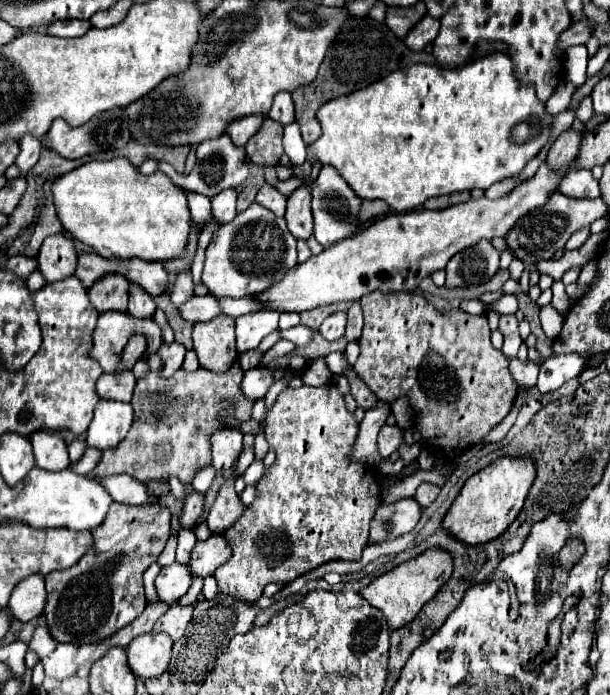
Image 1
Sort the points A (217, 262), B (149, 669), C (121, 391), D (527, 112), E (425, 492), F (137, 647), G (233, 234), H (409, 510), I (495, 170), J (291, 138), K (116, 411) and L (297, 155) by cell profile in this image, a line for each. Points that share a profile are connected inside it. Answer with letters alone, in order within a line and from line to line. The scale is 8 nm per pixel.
A G
B F
C
D I
E
H
J L
K

